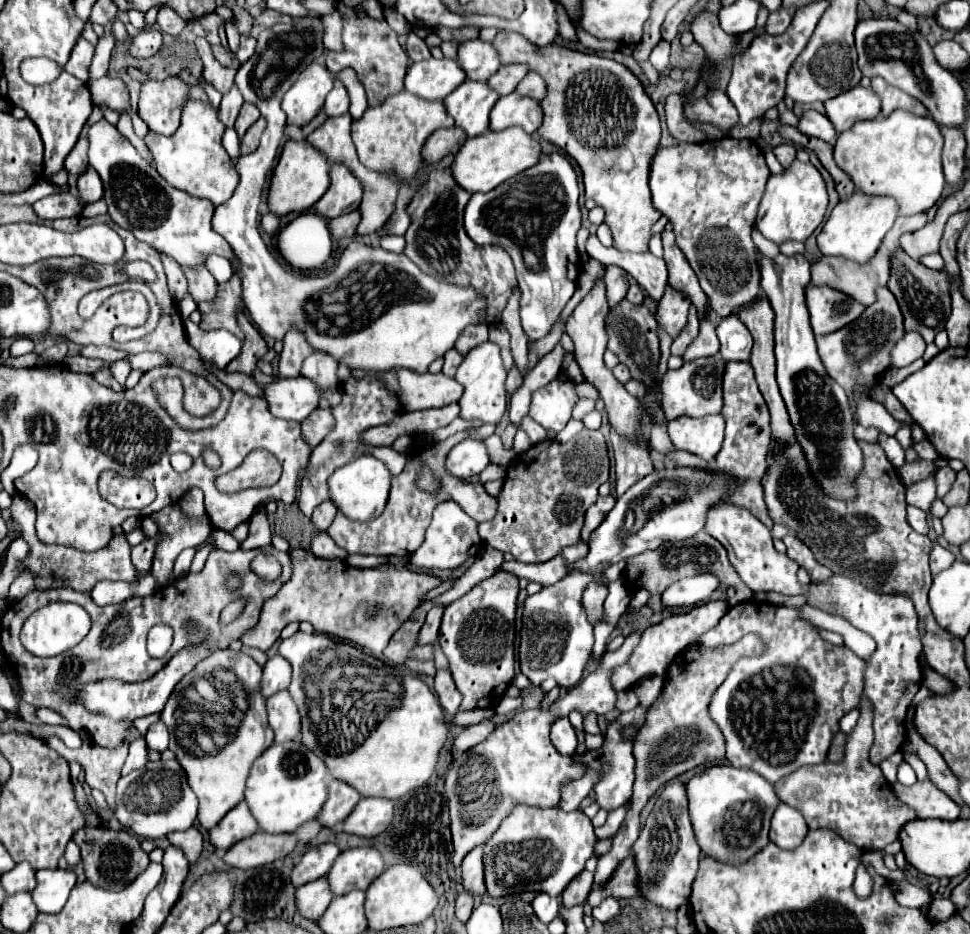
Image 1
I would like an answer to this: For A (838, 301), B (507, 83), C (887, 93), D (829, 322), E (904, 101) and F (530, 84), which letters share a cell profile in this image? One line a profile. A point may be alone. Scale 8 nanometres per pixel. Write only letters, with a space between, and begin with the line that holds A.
A D
B
C E
F

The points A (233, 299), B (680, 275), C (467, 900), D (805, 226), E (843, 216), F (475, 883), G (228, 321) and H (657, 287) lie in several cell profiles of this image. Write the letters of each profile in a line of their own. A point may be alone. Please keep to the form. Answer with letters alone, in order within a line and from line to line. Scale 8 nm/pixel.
A G
B
C
D
E
F
H

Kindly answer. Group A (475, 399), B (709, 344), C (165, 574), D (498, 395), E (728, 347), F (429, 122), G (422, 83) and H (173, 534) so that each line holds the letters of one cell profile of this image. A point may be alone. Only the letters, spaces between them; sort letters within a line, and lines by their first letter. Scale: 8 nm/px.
A D
B
C H
E
F
G

